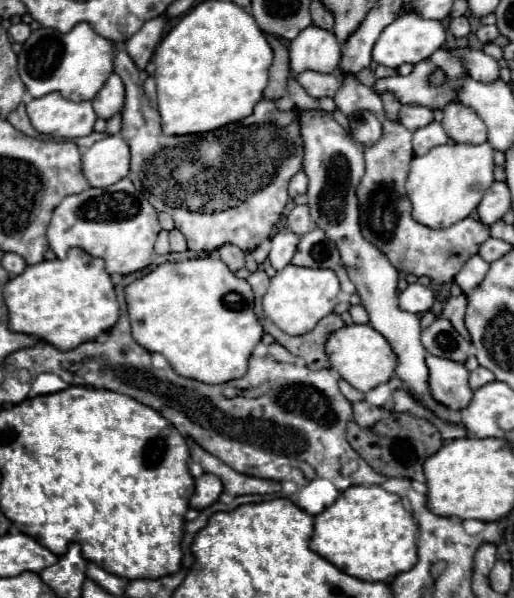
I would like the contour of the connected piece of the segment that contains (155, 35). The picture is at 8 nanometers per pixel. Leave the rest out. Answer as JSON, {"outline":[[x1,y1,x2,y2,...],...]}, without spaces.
{"outline":[[155,17,151,21,147,21,131,39,127,39,125,43,125,51,129,53,129,57,133,59,133,63,137,65,137,69,145,69,145,65,149,63,157,43,163,37,165,31,165,17]]}

